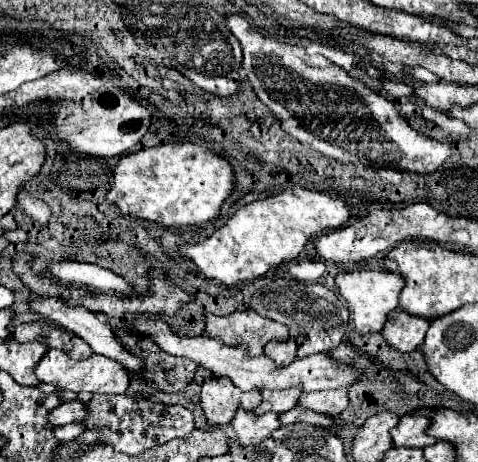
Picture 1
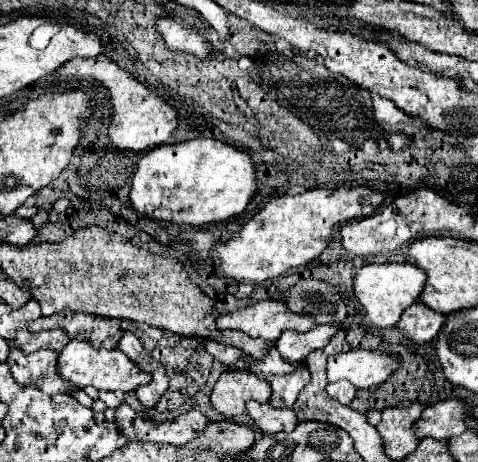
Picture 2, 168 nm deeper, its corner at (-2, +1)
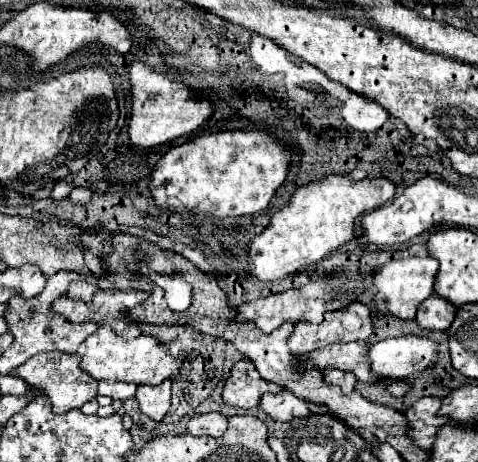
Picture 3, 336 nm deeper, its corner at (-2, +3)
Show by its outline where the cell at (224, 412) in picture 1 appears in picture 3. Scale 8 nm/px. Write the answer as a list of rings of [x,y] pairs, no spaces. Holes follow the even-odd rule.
[[[242,359],[232,367],[230,377],[222,391],[222,399],[226,405],[240,407],[240,409],[252,409],[260,403],[260,397],[268,391],[278,393],[282,391],[282,387],[260,379],[254,363],[250,359]]]

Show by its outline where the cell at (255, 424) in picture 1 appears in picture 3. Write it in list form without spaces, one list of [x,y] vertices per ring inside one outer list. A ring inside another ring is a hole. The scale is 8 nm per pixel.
[[[282,389],[280,393],[264,393],[260,407],[274,419],[274,421],[292,421],[294,417],[306,417],[310,413],[308,401],[298,399],[292,391]]]

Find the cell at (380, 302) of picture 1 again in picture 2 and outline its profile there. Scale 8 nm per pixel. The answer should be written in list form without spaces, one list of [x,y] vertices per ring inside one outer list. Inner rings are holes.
[[[384,263],[384,265],[362,265],[354,275],[354,295],[358,303],[364,307],[366,317],[376,327],[392,327],[396,325],[396,319],[400,319],[404,307],[410,307],[422,287],[424,287],[426,275],[416,265],[410,263]]]

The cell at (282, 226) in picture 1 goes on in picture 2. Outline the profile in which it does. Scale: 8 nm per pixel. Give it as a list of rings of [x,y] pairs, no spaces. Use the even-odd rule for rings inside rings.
[[[316,187],[298,195],[274,197],[252,219],[244,221],[236,237],[214,247],[220,259],[220,271],[238,283],[262,283],[278,277],[292,267],[316,259],[328,247],[336,227],[362,219],[364,211],[374,213],[380,201],[382,193],[366,187]]]

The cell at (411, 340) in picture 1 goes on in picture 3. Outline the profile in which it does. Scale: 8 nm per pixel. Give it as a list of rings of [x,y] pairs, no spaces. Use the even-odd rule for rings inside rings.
[[[432,295],[432,297],[428,297],[428,301],[422,301],[422,305],[416,313],[416,321],[420,327],[426,327],[426,329],[446,331],[452,325],[456,311],[458,311],[458,307],[452,305],[448,299]]]

